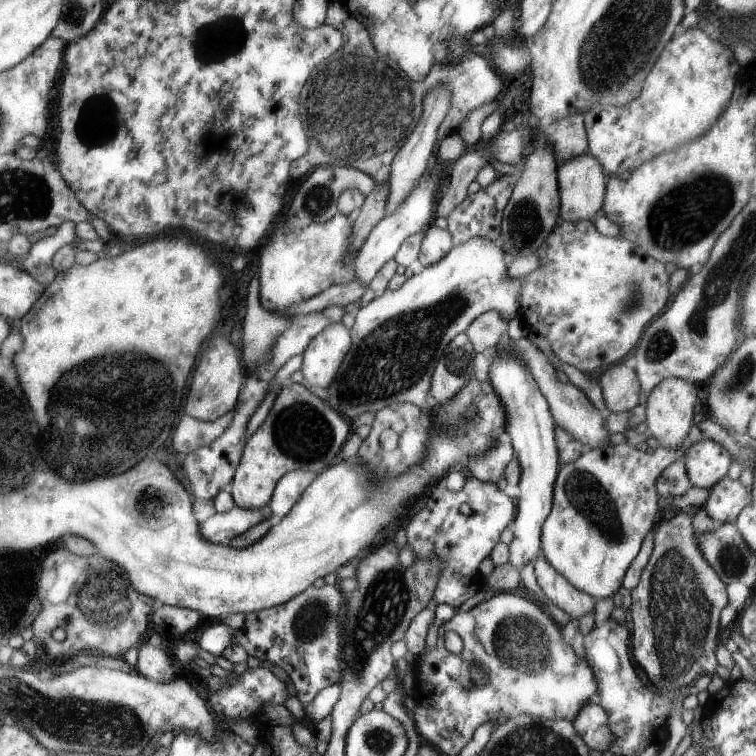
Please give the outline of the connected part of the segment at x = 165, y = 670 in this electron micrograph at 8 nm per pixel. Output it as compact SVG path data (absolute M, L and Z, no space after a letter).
M141 644L138 647L138 664L135 672L158 683L171 682L176 676L172 670L173 659L164 648Z

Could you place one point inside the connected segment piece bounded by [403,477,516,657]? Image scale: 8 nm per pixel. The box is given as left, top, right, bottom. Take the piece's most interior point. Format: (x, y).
(461, 528)

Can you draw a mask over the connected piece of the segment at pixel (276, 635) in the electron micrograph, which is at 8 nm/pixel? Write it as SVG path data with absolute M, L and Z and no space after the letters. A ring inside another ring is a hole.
M338 584L322 588L312 585L285 604L247 614L230 614L221 623L232 630L232 642L242 646L249 657L282 668L289 675L294 695L306 706L320 690L338 683L342 676L340 626L345 596Z

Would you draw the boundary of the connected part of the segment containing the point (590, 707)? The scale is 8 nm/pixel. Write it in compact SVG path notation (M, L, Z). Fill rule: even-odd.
M595 699L588 700L572 720L576 732L580 734L584 744L592 750L603 752L612 744L608 718Z

